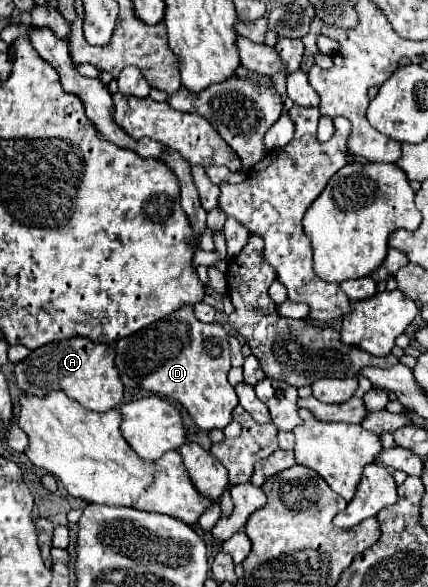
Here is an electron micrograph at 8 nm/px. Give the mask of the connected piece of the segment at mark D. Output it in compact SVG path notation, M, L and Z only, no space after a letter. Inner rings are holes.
M182 306L148 328L122 338L116 344L116 368L122 374L128 374L144 390L180 402L202 430L224 430L232 422L232 410L238 406L238 396L226 378L230 370L228 332L220 324L198 322L192 306ZM214 344L222 346L218 358L210 354Z

